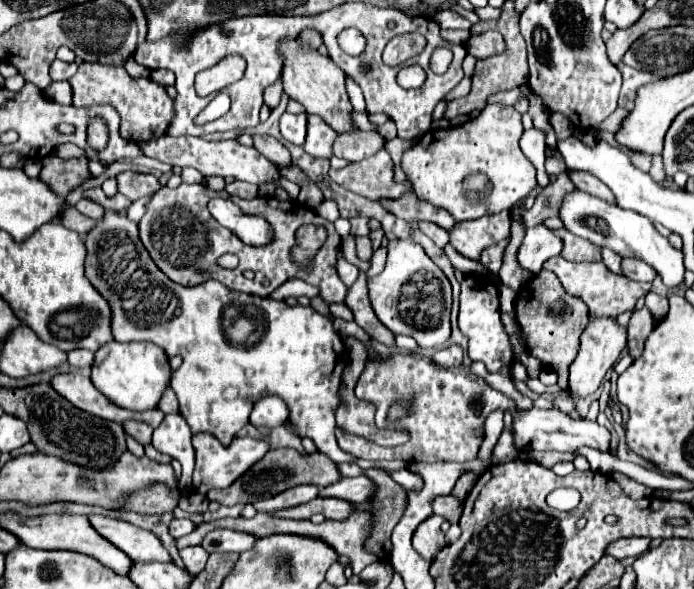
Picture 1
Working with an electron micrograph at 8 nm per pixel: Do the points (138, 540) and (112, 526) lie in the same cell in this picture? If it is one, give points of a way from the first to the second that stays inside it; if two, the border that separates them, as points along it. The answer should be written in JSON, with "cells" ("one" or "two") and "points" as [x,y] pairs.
{"cells":"one","points":[[124,535]]}

